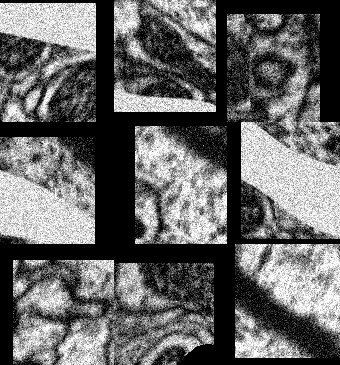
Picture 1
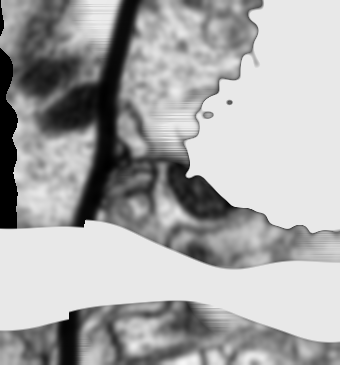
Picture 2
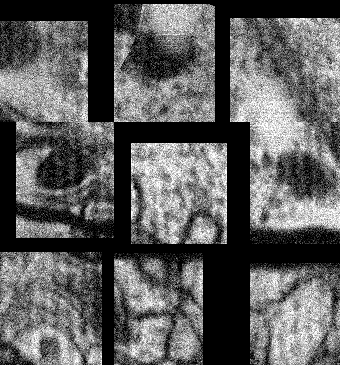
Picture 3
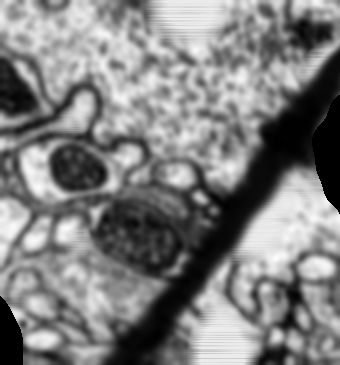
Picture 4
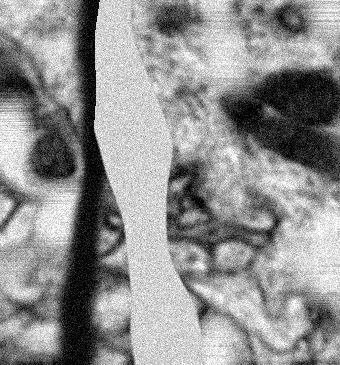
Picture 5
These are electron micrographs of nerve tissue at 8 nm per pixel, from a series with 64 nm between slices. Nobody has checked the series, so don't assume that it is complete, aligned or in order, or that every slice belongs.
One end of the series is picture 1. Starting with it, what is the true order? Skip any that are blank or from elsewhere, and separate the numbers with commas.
1, 3, 2, 5, 4

